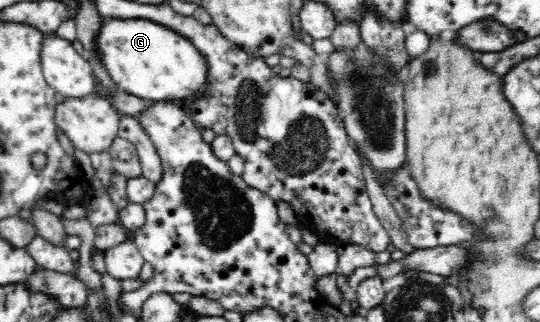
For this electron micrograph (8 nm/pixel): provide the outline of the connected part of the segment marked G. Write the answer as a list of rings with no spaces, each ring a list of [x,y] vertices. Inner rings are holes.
[[[105,19],[95,45],[105,70],[120,91],[144,100],[169,100],[184,106],[202,92],[207,81],[207,62],[186,37],[148,19]]]

